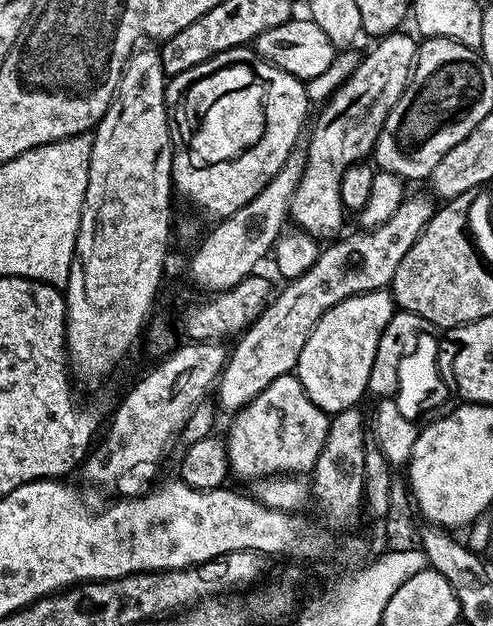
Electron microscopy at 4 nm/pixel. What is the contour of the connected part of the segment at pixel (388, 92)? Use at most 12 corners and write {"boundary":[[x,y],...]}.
{"boundary":[[385,35],[333,93],[306,142],[290,219],[335,236],[346,169],[373,154],[416,64]]}

